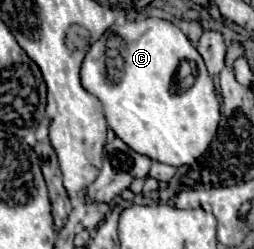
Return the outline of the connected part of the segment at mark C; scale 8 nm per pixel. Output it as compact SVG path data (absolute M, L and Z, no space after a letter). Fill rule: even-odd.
M150 16L110 26L84 56L80 80L102 102L106 122L116 136L152 160L170 166L190 164L216 136L220 102L212 78L188 36L168 20ZM182 60L196 64L196 74L190 74L192 80L184 74L184 90L178 90L176 74Z

